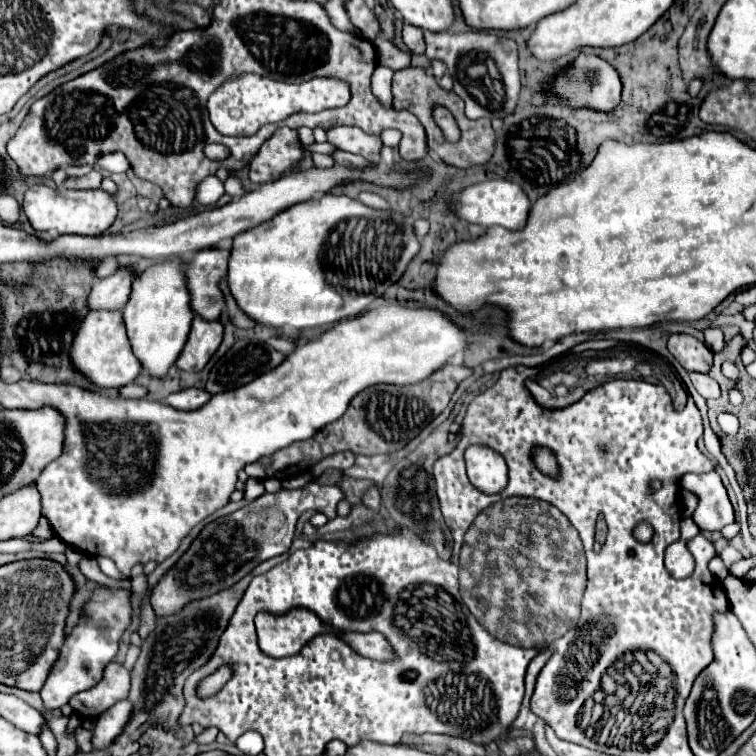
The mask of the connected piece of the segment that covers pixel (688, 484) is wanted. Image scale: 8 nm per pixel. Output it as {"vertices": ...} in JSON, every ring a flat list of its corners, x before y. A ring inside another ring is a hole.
{"vertices":[[717,472,685,474,681,486,699,496,699,506,693,512,693,520,701,530,721,530,725,524,735,520,727,490]]}

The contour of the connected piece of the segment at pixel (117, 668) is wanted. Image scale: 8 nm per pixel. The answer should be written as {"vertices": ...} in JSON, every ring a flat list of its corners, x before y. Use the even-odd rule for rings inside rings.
{"vertices":[[111,662,105,668,103,680,93,688,75,694,69,704,83,718,99,718,101,714,105,714,105,710,109,710,109,706,127,698,129,680,129,670,123,664]]}

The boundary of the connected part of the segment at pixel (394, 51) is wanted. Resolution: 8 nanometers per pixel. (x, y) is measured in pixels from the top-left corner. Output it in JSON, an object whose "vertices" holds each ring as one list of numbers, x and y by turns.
{"vertices":[[377,38,373,44,375,44,375,50,377,50,379,64,383,64,383,66,387,66,391,70,403,70,403,68,411,66,411,54,399,50,389,40]]}

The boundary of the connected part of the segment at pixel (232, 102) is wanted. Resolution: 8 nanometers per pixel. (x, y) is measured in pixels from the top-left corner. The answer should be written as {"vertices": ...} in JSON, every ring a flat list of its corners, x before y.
{"vertices":[[257,74,233,78,209,98,213,126,225,136,253,136,261,126,289,118,295,112,321,112,349,102,349,88,335,78,313,78,303,84,289,84]]}

